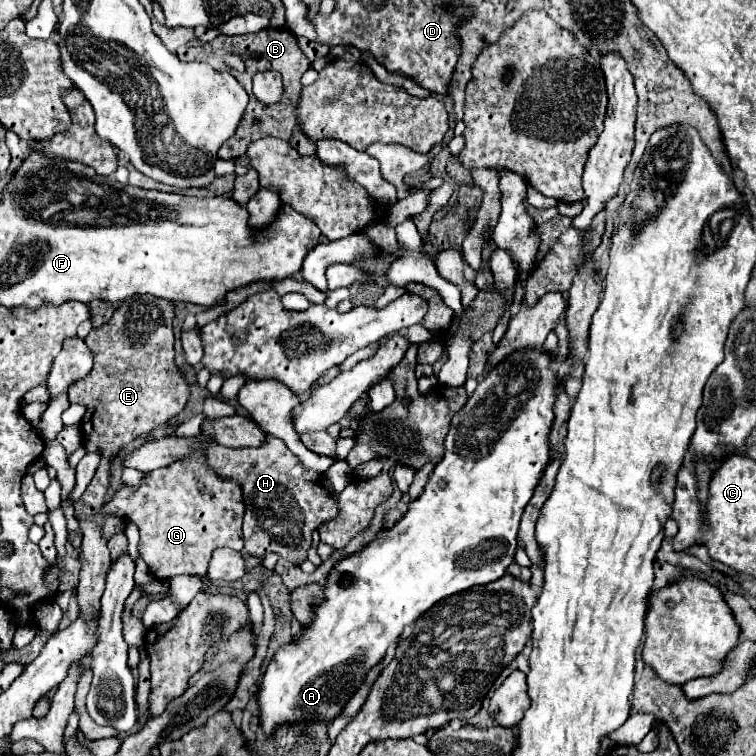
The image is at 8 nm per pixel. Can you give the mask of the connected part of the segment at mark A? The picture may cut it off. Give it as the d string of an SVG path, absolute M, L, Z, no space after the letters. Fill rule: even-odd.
M525 348L525 350L517 350L513 354L509 354L507 358L503 358L495 368L491 368L491 372L487 372L481 382L477 384L475 392L471 394L471 398L465 402L465 406L451 418L451 426L449 432L445 436L445 456L443 460L435 466L435 470L429 476L429 482L423 490L423 494L409 504L409 510L405 512L405 516L391 528L383 530L369 546L365 546L361 552L353 554L351 558L341 560L333 572L327 578L327 586L325 586L325 602L315 610L315 622L313 626L303 628L301 640L293 640L287 646L281 646L273 660L267 666L265 678L263 678L263 690L259 692L259 708L261 708L261 722L263 722L263 730L265 734L275 732L277 724L283 722L301 722L301 720L333 720L345 706L345 702L349 700L349 696L361 686L363 678L367 676L367 672L379 664L389 648L391 642L395 642L403 628L413 624L425 610L429 610L437 600L443 600L451 594L463 592L471 586L479 586L479 584L489 584L499 580L505 574L505 568L513 562L515 556L515 548L517 548L517 530L519 530L519 520L523 514L523 508L527 506L527 502L531 500L549 460L551 460L551 446L549 446L549 432L553 426L553 404L557 400L557 386L559 386L559 378L553 370L553 362L555 362L555 354L545 352L543 348Z

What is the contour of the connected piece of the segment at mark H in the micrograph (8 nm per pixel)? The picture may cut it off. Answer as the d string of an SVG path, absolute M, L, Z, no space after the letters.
M267 434L267 444L263 448L233 450L213 444L205 450L205 456L211 468L223 476L239 480L243 486L243 498L247 504L243 536L245 550L251 556L263 558L267 552L275 552L295 566L301 566L311 548L311 534L341 512L337 504L339 494L329 478L303 468L299 458L275 436Z

